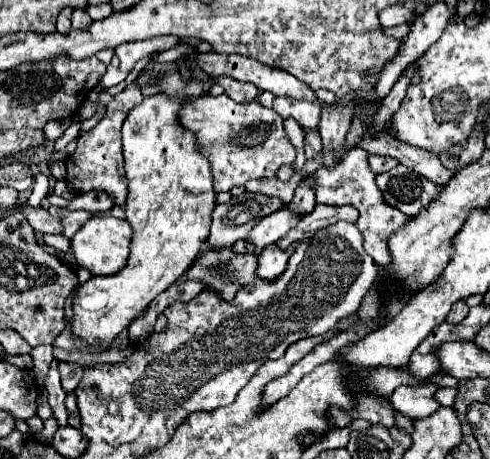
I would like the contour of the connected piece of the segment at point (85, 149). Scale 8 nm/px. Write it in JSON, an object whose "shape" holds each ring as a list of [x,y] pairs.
{"shape":[[[128,84],[120,94],[114,96],[114,100],[108,104],[106,116],[100,120],[96,128],[92,128],[88,134],[82,134],[78,138],[76,152],[66,160],[68,166],[68,184],[78,192],[90,192],[90,190],[102,190],[114,198],[116,206],[124,206],[126,202],[126,178],[124,178],[124,156],[122,156],[122,142],[120,142],[120,130],[122,122],[126,120],[126,114],[142,102],[142,92],[138,84]]]}

